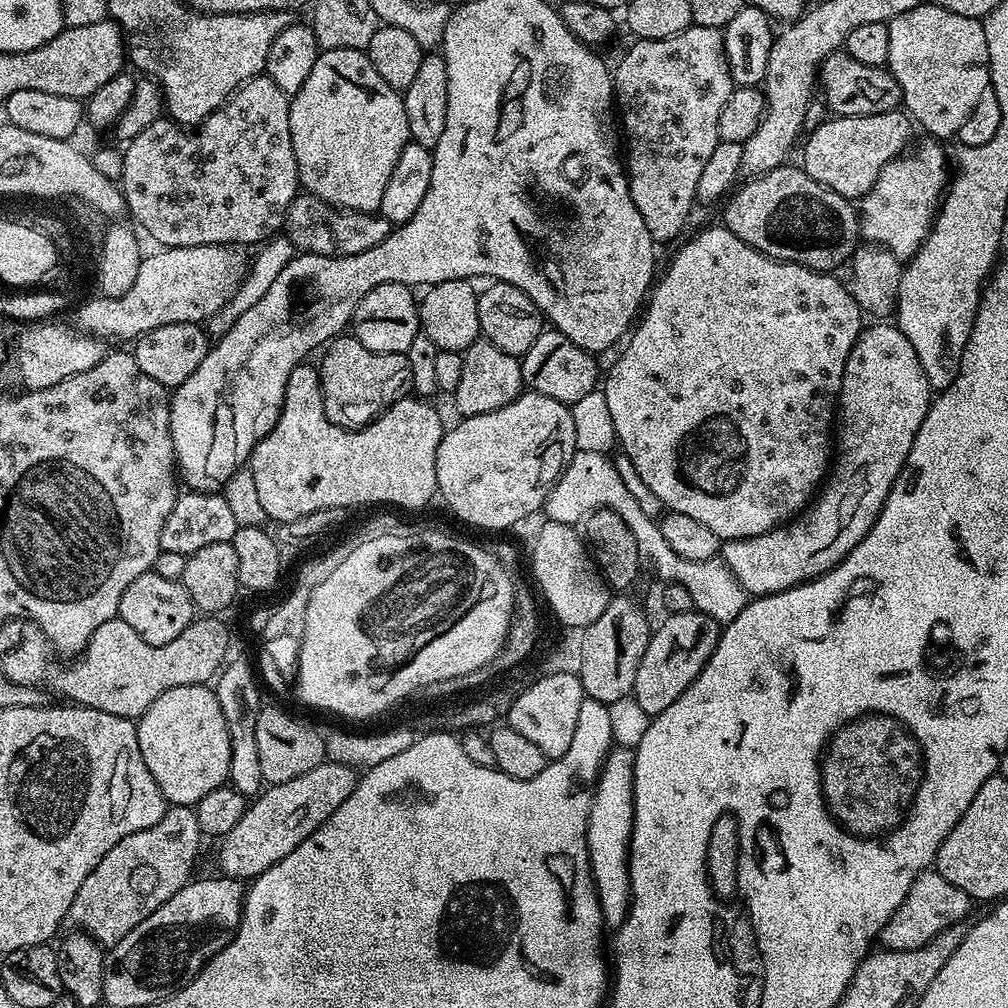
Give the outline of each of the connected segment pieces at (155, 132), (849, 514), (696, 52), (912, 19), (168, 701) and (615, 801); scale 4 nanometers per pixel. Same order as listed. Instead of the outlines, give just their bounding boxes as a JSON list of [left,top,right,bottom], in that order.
[[118,74,300,248],[722,322,934,597],[614,24,733,246],[886,2,990,138],[135,684,230,806],[586,747,634,930]]

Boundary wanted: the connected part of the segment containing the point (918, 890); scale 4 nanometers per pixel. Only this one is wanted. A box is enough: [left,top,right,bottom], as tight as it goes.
[878,870,974,952]

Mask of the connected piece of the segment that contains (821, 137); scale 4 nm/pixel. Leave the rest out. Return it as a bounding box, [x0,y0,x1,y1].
[802,110,913,201]

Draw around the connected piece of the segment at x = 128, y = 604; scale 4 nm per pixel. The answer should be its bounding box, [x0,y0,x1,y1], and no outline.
[118,571,194,646]

